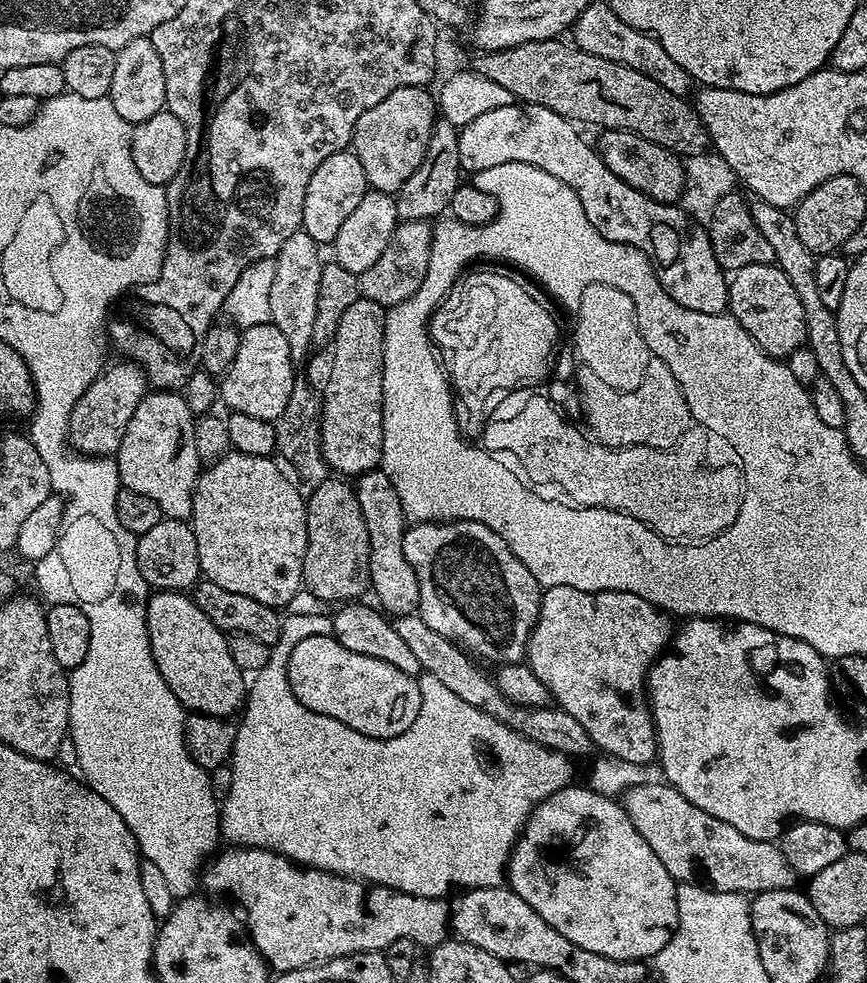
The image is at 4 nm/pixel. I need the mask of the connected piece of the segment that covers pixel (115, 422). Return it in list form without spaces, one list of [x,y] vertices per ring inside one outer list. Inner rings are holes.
[[[135,362],[116,364],[113,368],[108,366],[89,386],[86,394],[78,398],[74,410],[70,410],[67,443],[79,455],[108,458],[116,453],[122,442],[122,434],[126,434],[126,425],[130,418],[134,418],[134,410],[138,410],[138,402],[142,402],[142,398],[149,391],[150,385],[144,376],[147,376],[145,369]]]

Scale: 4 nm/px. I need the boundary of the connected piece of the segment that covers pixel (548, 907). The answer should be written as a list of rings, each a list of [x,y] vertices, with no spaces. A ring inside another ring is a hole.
[[[569,786],[550,794],[535,807],[525,821],[522,833],[517,837],[516,847],[509,857],[506,869],[507,887],[514,889],[518,898],[522,898],[522,902],[526,902],[535,912],[542,914],[542,918],[546,918],[546,922],[550,922],[550,926],[554,926],[554,930],[558,930],[558,934],[562,934],[571,944],[577,944],[582,950],[590,950],[594,954],[602,954],[606,958],[615,960],[644,962],[647,961],[647,956],[648,959],[654,958],[668,945],[680,921],[678,902],[676,901],[677,881],[673,880],[671,874],[666,870],[666,866],[662,866],[662,862],[658,862],[657,854],[654,854],[649,843],[634,828],[634,823],[630,822],[623,803],[617,802],[611,796],[603,796],[600,792],[595,792],[591,786],[576,787]]]

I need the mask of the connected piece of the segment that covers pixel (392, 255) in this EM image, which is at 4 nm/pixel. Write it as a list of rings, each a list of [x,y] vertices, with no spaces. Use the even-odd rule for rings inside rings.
[[[405,220],[397,223],[386,250],[370,270],[359,273],[360,295],[370,302],[378,302],[385,310],[406,302],[422,286],[426,270],[430,266],[430,246],[433,225],[426,220]]]

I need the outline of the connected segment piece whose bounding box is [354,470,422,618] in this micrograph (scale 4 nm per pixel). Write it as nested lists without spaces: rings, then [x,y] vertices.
[[[373,470],[364,472],[358,477],[354,487],[358,502],[362,506],[362,518],[366,518],[366,526],[370,532],[370,574],[368,579],[371,591],[373,593],[376,591],[376,596],[380,599],[378,601],[379,607],[389,617],[411,616],[419,609],[422,594],[418,590],[416,571],[410,566],[410,562],[406,562],[406,554],[402,551],[406,521],[402,510],[402,502],[394,490],[394,482],[390,482],[390,478],[382,470]]]

